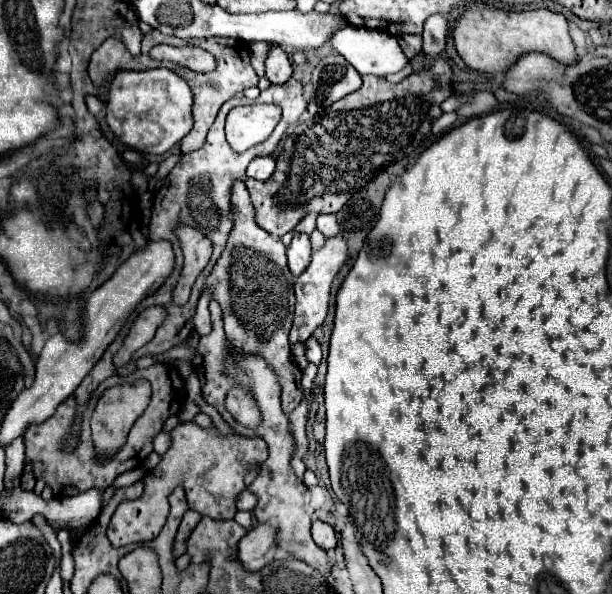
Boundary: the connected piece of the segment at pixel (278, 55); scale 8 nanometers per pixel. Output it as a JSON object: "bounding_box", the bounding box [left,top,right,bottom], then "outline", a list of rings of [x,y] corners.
{"bounding_box":[266,47,292,85],"outline":[[[272,47],[272,51],[268,53],[268,59],[266,59],[266,77],[272,83],[282,85],[290,79],[290,75],[292,75],[292,67],[290,67],[288,55],[280,47]]]}

